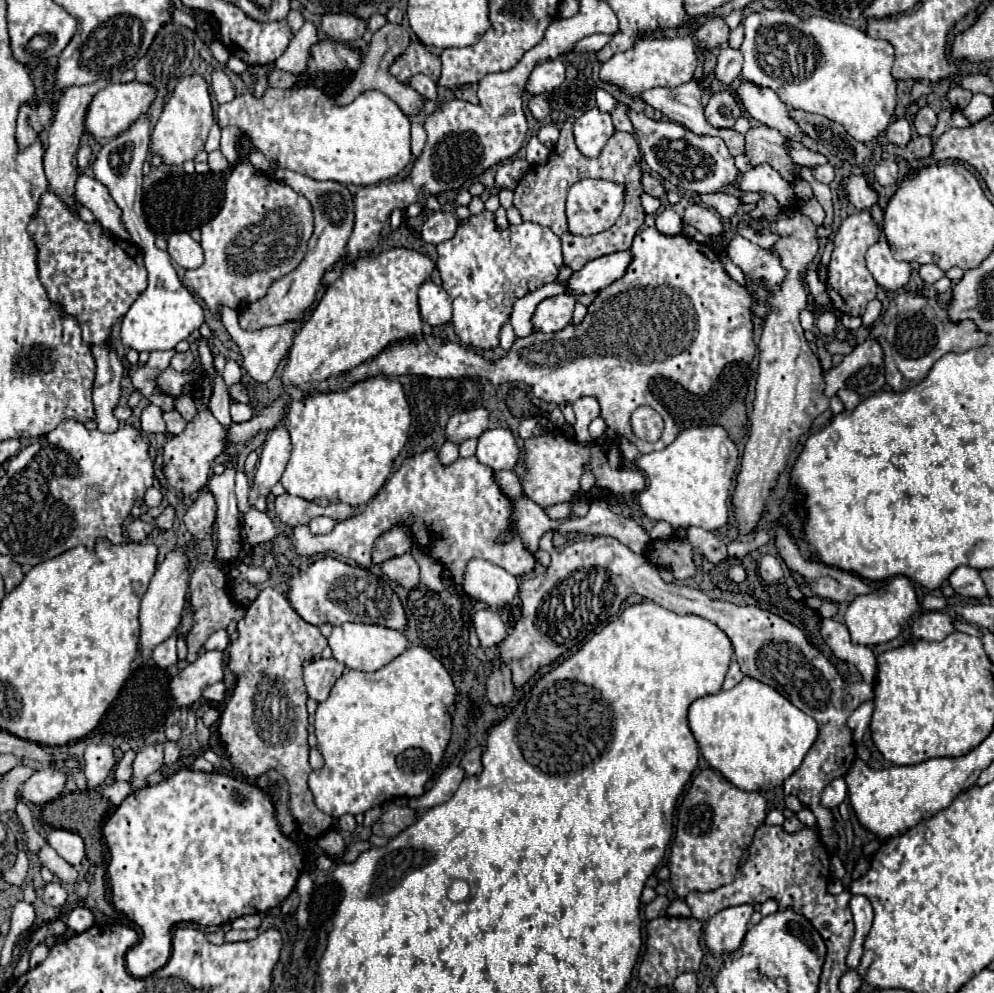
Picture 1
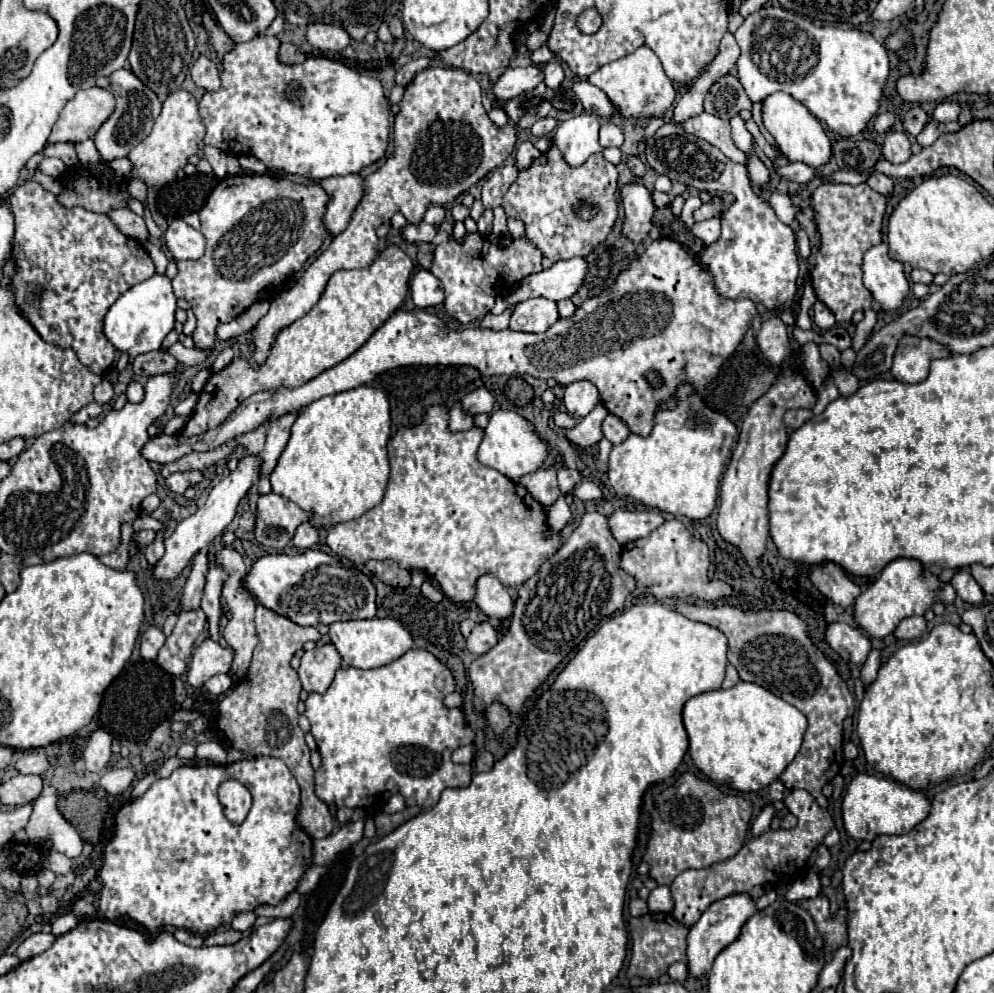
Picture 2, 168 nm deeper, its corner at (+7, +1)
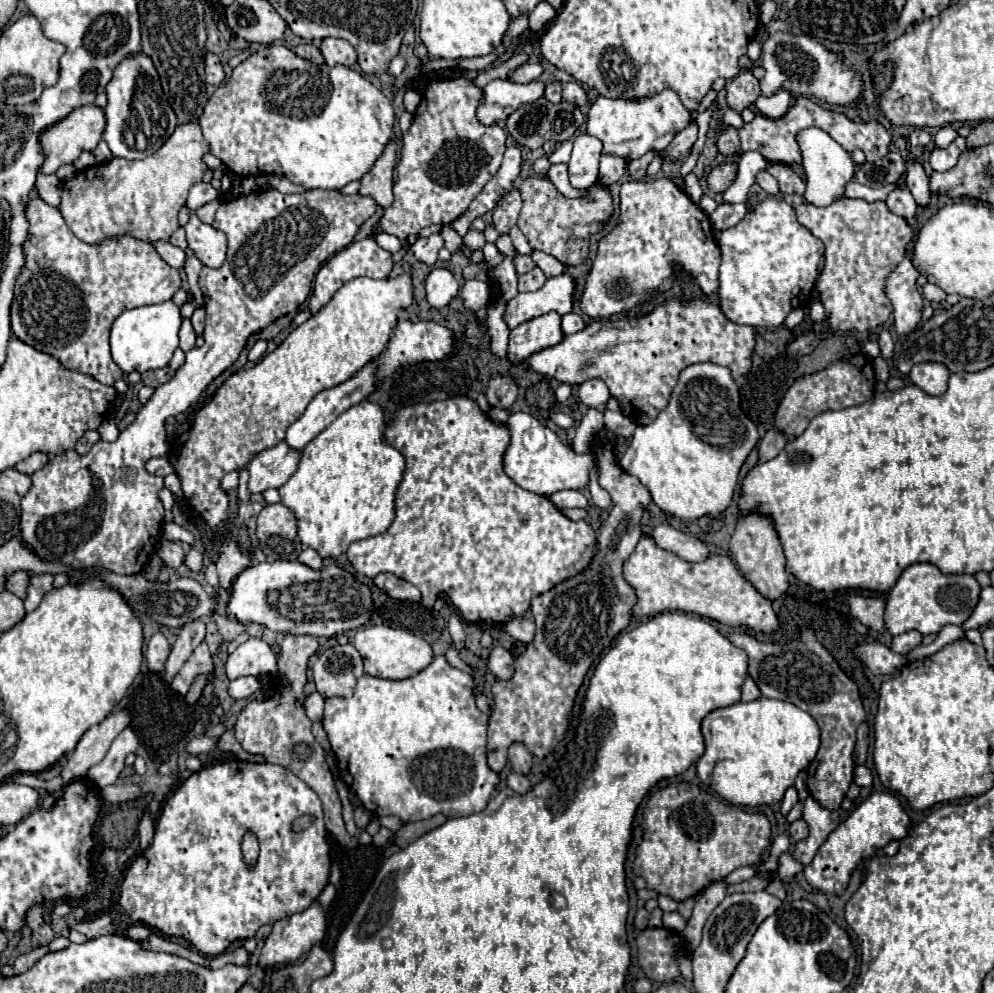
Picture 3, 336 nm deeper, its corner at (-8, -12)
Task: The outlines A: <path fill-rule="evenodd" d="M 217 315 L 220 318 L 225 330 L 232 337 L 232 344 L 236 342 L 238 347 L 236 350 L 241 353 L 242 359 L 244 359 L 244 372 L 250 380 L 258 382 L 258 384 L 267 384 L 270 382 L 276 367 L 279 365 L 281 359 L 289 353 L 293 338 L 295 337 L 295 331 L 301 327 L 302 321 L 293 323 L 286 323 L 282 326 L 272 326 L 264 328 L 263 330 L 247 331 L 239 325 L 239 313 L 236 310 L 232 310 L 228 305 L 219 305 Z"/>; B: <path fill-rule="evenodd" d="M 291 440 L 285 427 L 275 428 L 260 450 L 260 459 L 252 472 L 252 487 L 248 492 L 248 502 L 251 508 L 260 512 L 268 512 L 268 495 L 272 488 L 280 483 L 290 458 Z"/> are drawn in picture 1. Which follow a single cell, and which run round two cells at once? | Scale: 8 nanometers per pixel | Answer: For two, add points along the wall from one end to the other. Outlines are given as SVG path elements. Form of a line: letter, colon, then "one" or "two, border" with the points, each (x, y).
A: one
B: one

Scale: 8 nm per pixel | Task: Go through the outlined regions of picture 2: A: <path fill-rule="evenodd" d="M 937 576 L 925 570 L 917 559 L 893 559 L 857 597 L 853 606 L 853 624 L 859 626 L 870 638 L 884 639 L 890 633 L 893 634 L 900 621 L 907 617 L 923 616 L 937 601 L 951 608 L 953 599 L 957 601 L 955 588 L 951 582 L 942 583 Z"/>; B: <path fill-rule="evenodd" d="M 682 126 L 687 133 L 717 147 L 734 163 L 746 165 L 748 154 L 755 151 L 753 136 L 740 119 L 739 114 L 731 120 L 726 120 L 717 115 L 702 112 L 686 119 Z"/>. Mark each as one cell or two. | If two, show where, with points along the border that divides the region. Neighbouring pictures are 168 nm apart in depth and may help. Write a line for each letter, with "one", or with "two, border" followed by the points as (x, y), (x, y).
A: one
B: two, border (730, 120), (732, 142), (747, 154)

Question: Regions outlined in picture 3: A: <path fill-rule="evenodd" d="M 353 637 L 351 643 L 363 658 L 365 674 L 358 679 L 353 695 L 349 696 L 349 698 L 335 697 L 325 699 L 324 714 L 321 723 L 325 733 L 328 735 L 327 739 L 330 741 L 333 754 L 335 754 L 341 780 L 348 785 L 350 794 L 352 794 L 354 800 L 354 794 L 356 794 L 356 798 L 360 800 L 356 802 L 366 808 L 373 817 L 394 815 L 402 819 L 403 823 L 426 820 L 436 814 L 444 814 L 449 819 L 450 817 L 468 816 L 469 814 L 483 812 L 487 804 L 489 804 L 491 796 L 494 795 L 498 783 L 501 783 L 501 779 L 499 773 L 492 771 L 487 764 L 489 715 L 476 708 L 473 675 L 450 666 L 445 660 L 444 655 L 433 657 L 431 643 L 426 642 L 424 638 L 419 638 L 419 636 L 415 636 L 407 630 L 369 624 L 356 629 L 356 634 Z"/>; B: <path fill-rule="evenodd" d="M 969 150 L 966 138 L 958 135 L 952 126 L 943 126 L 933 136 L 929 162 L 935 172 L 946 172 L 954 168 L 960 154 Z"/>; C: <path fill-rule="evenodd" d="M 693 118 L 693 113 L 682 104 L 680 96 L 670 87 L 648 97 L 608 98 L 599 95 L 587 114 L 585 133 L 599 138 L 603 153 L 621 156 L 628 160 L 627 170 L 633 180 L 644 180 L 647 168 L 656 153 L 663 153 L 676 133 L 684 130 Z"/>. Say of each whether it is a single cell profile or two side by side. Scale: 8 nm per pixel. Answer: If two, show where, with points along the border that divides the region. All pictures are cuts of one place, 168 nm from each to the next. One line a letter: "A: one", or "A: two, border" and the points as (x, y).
A: two, border (433, 657), (426, 667), (404, 679), (390, 679), (365, 674)
B: two, border (958, 136), (947, 146), (932, 146)
C: two, border (655, 153), (650, 150), (628, 160)

